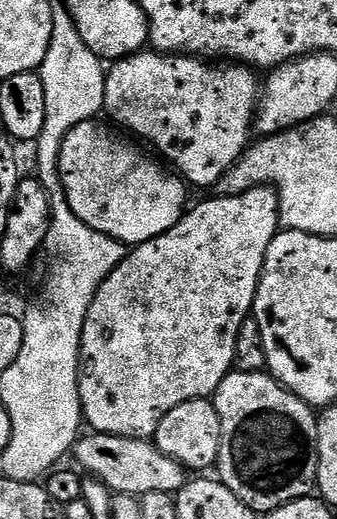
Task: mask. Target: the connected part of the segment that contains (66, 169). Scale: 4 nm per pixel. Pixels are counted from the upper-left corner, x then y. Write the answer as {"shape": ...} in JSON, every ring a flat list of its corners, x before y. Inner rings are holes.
{"shape":[[102,121,76,125,72,133,64,137,64,145,58,149,58,172,72,213,76,213,84,225,127,245,147,243,168,233,168,229,175,227,187,210,188,187,177,174,167,170,157,158,154,159,149,159,140,148,125,143,120,136,113,135]]}

